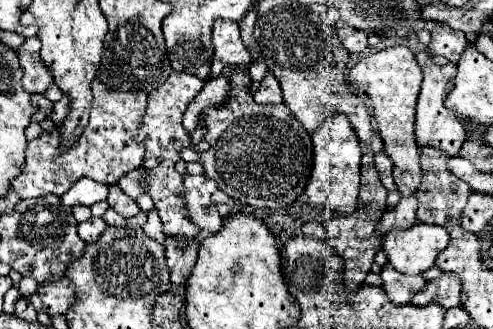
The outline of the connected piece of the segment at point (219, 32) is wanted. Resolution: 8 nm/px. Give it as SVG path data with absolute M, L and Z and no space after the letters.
M216 20L212 30L212 44L214 44L214 60L212 60L212 78L216 78L224 66L238 64L246 66L252 62L250 52L240 40L238 22L232 20Z

